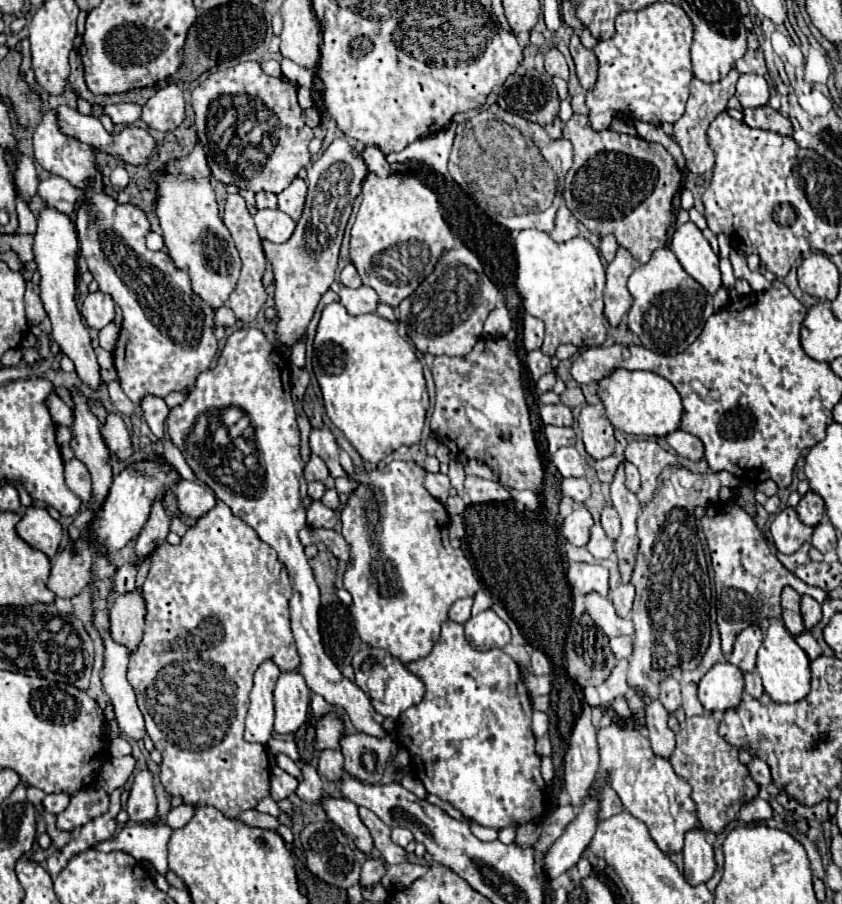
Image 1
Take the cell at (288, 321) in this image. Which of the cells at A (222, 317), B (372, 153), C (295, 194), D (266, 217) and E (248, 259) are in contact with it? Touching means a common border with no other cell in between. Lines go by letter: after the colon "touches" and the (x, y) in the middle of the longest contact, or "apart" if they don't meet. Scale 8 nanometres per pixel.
A: apart
B: touches (365, 164)
C: touches (304, 201)
D: touches (282, 242)
E: touches (263, 250)

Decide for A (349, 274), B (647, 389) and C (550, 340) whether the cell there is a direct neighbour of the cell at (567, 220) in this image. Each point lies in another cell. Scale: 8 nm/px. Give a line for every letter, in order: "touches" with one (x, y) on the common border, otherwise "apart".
A: apart
B: apart
C: touches (561, 242)

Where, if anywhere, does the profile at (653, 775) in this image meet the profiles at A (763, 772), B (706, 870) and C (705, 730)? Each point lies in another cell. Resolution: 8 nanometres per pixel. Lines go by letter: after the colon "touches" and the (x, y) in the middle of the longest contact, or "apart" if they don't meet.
A: apart
B: touches (685, 835)
C: touches (691, 788)

